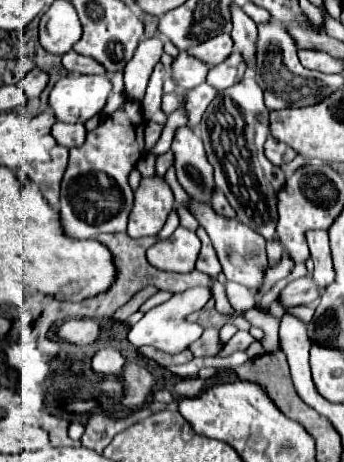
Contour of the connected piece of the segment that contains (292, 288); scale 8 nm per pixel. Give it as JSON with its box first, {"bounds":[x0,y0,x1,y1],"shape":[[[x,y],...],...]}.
{"bounds":[278,277,318,307],"shape":[[[302,277],[296,281],[290,281],[278,295],[278,301],[282,303],[282,307],[290,307],[290,305],[310,305],[318,299],[318,289],[314,285],[314,279]]]}

